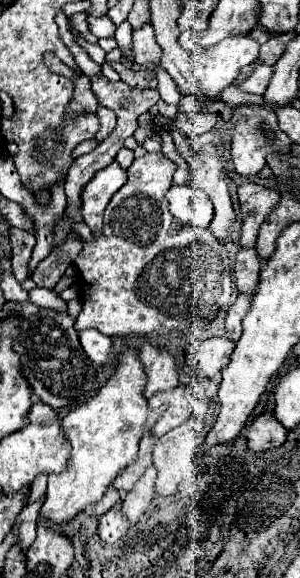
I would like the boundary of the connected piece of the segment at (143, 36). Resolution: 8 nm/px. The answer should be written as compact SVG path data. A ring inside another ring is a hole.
M144 24L140 30L132 32L132 54L138 66L142 64L158 64L162 58L162 48L156 42L156 34L150 24Z

